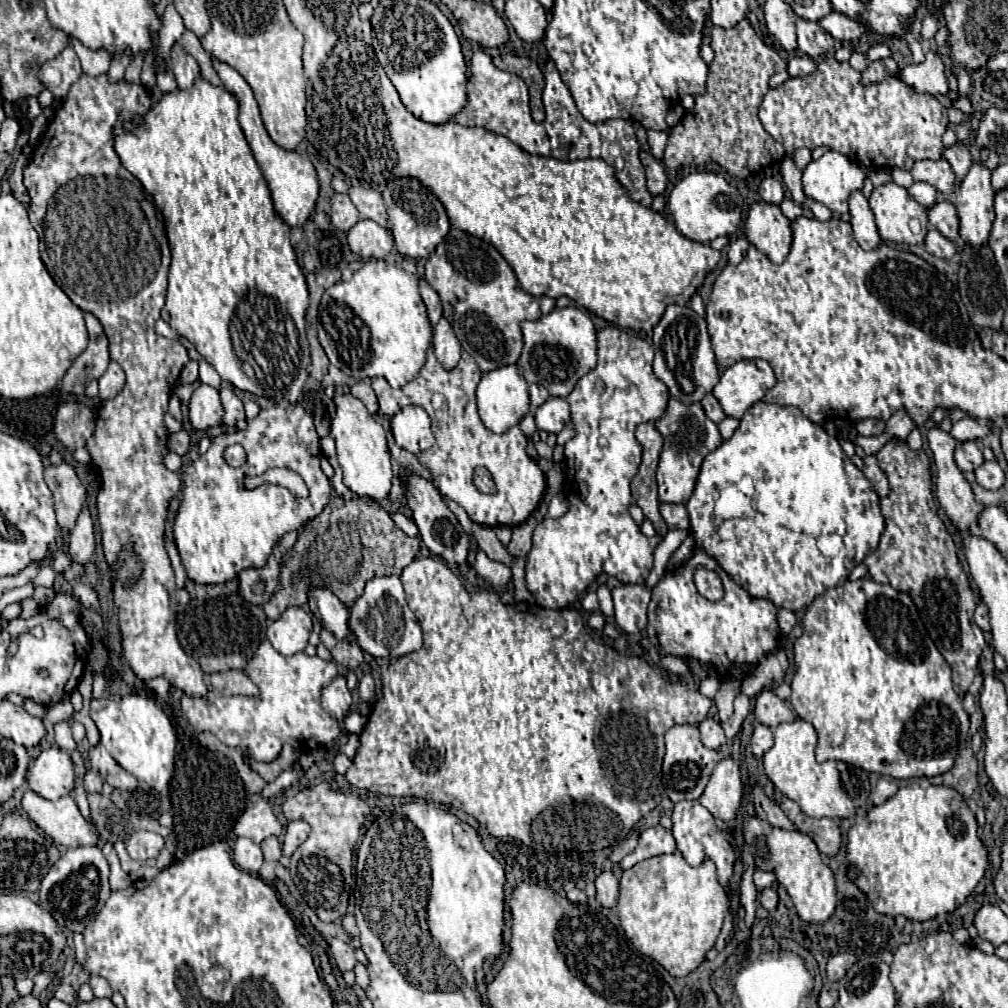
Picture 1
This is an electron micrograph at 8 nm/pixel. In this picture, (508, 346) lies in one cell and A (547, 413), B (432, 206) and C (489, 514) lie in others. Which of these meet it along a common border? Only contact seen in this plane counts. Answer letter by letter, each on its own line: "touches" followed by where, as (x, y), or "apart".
A: apart
B: touches (438, 243)
C: touches (474, 360)

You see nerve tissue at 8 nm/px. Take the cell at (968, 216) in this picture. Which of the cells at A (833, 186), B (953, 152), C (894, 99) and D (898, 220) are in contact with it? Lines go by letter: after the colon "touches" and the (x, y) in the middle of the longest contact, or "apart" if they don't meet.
A: apart
B: touches (964, 175)
C: apart
D: apart

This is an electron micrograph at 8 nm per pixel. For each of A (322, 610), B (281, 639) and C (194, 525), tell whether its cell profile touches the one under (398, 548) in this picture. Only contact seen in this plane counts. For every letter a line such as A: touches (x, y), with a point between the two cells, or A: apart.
A: touches (326, 588)
B: touches (283, 611)
C: touches (315, 516)

